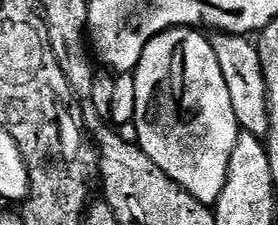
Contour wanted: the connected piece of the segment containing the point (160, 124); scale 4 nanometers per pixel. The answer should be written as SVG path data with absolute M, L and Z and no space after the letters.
M196 28L167 30L144 46L142 56L134 71L136 93L135 141L154 165L171 182L176 183L196 201L209 208L215 207L222 196L222 188L228 179L230 156L238 144L242 127L236 123L237 107L232 104L230 88L222 76L218 56L211 41L200 35Z

